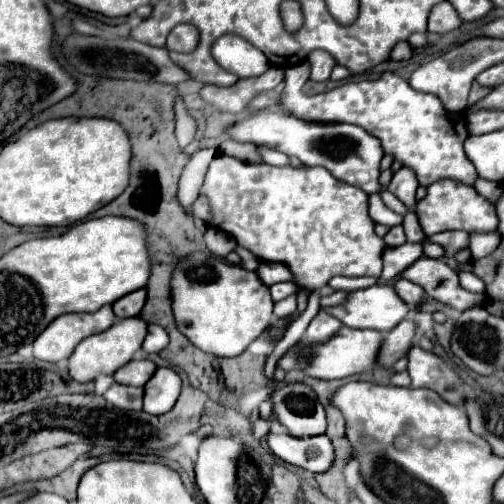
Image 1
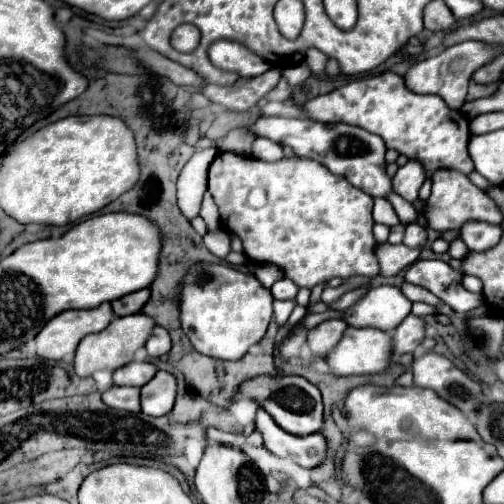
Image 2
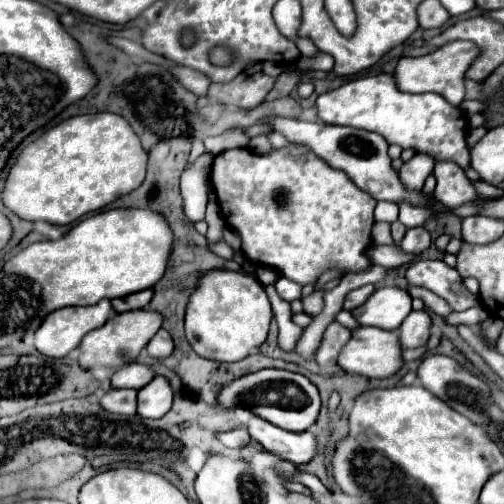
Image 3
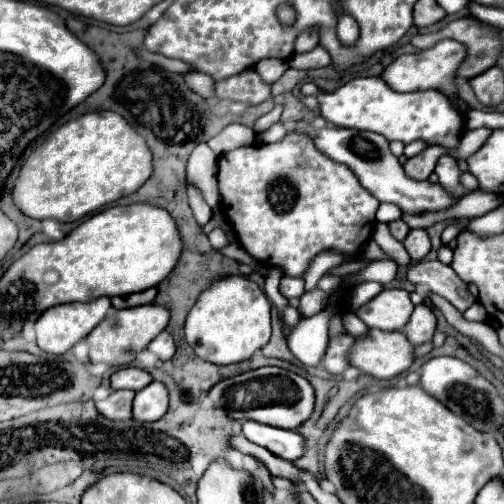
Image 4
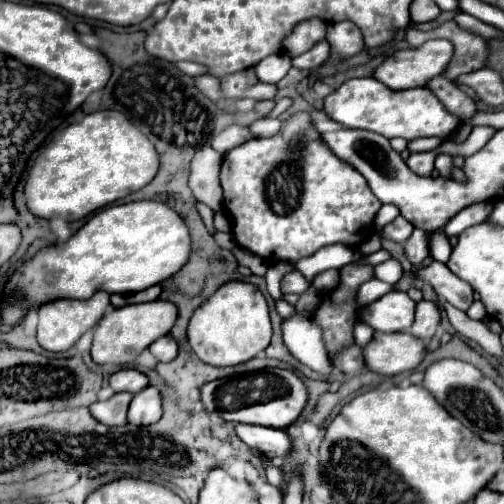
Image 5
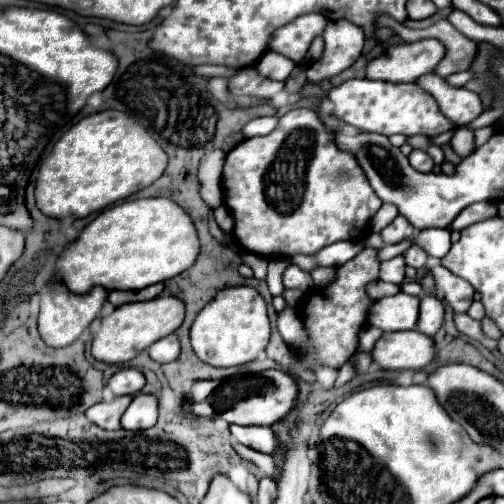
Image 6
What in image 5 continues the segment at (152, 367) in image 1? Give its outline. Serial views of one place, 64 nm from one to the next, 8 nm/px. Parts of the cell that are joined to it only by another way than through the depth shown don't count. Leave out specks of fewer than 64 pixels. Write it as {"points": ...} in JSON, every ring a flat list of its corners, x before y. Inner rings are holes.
{"points":[[122,368,110,376,110,386,114,392,138,394,148,386,148,378,136,368]]}

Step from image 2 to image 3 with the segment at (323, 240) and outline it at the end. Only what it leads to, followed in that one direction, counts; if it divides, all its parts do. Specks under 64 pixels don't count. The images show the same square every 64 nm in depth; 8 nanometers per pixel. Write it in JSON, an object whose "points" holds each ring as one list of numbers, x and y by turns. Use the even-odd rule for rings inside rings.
{"points":[[286,144,284,148,276,148,268,154,254,154,250,148,236,148,236,150,226,150,222,154,218,154,212,162,211,182,216,196,218,196,218,204,222,210,224,220,232,226,232,214,234,214,234,230,240,234,242,238,242,252,256,264,264,264,264,266,274,266,280,270,282,276,298,282,298,284,308,284,318,280,318,276,328,270,328,268,340,268,344,272,360,272,366,270,370,266,370,260,366,260,366,248,372,244,370,238,370,230,374,220,374,208,376,208,376,200,368,194,364,194,360,188,356,188,356,184,352,184,352,180,348,180,348,174,330,168,330,164,324,164,324,160,320,160,316,154,308,152,306,148,300,148,298,144]]}

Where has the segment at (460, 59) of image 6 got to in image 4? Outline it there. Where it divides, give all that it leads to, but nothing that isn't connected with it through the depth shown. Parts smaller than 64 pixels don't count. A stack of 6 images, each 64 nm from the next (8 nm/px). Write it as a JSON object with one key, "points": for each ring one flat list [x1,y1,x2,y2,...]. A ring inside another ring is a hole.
{"points":[[458,18,448,22,444,28,438,32,430,34,416,34,410,38,412,44,436,44,438,40,452,38,460,44,466,46,466,58,456,70,458,78,472,78,482,74,484,70,492,68,496,64,496,58,500,54,500,30,468,20,468,18]]}

